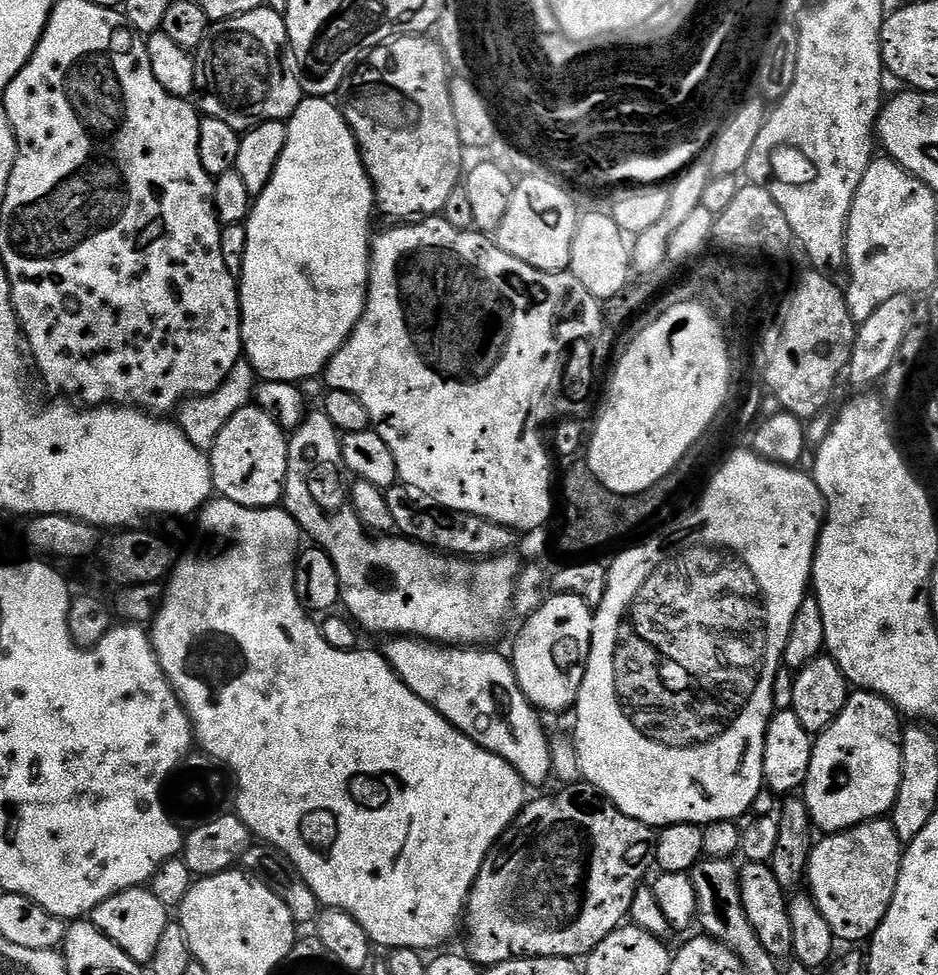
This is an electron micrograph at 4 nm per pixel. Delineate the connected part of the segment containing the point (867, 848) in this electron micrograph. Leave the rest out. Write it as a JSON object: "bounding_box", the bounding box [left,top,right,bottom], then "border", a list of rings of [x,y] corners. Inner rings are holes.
{"bounding_box":[807,818,905,941],"border":[[[888,818],[853,824],[845,832],[833,832],[823,839],[808,854],[807,891],[822,918],[830,922],[837,941],[867,941],[878,930],[882,918],[886,918],[886,910],[890,910],[905,845]]]}

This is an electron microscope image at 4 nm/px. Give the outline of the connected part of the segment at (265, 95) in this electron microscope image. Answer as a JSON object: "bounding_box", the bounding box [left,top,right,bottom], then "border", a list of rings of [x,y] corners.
{"bounding_box":[194,8,302,134],"border":[[[255,8],[229,20],[215,21],[204,35],[204,41],[194,49],[194,96],[200,99],[199,111],[204,116],[226,122],[226,126],[234,126],[241,134],[271,120],[291,120],[302,93],[295,71],[284,65],[287,48],[286,22],[273,8]]]}

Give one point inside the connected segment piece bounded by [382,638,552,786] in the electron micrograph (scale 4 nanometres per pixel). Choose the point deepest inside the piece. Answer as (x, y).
(477, 692)

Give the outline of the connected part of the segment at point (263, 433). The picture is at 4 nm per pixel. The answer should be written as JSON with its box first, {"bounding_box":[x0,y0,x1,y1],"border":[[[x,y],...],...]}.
{"bounding_box":[210,406,288,508],"border":[[[255,406],[244,407],[222,427],[210,451],[212,486],[223,499],[246,508],[274,508],[281,503],[288,465],[288,436],[270,414]]]}

